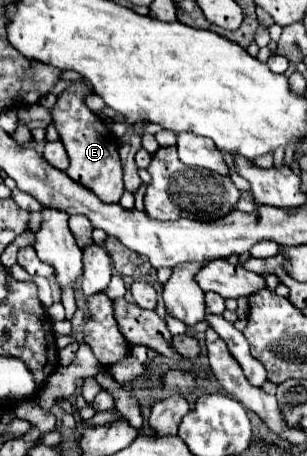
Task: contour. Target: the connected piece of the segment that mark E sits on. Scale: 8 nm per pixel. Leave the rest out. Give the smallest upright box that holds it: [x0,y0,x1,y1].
[52,80,124,204]

